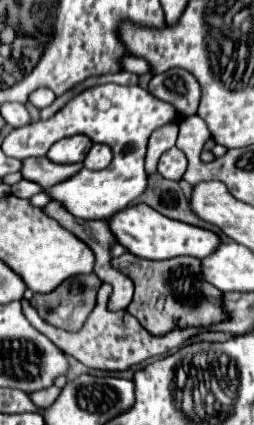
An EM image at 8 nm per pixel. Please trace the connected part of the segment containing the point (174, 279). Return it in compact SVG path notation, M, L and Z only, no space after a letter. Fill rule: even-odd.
M124 253L122 257L112 259L112 267L122 271L134 281L136 291L134 291L132 303L128 305L128 311L152 335L164 335L164 333L170 333L172 329L208 327L228 319L228 313L224 313L222 291L218 291L212 283L204 281L202 265L200 265L200 259L196 257L148 261L132 253Z

